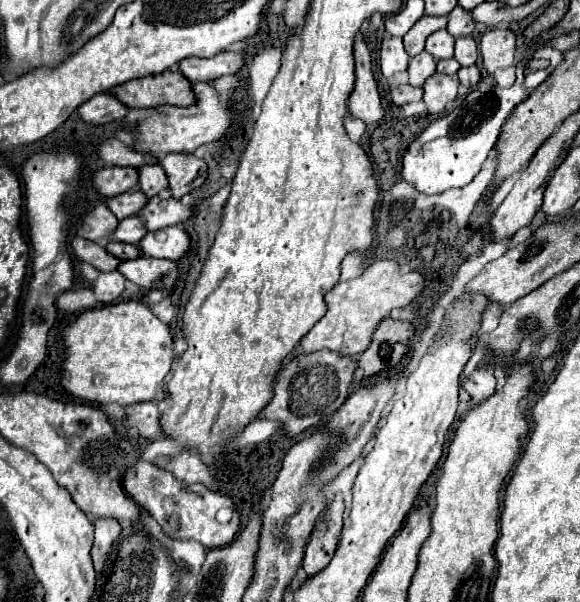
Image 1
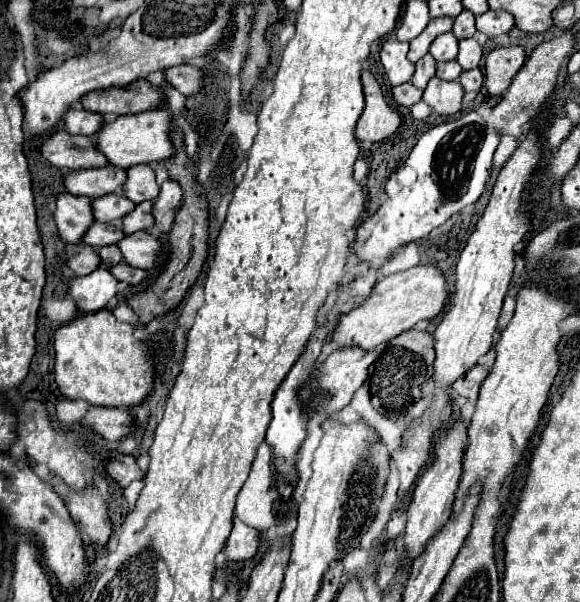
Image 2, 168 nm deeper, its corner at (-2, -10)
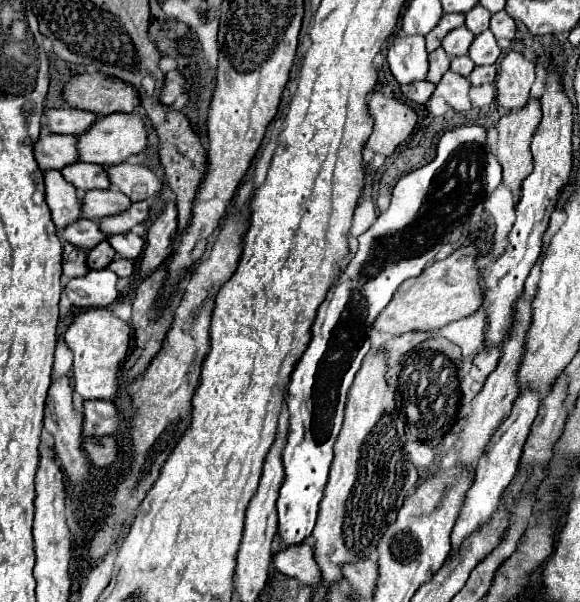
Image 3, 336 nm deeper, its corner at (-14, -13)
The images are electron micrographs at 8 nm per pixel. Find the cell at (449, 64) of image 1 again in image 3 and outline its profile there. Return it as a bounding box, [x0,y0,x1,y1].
[450,56,474,76]

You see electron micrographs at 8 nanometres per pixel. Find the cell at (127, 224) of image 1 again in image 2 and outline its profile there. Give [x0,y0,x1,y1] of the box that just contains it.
[84,223,124,249]

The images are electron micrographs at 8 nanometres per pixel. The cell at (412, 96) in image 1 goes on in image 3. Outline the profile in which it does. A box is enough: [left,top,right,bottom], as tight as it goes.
[400,80,434,104]

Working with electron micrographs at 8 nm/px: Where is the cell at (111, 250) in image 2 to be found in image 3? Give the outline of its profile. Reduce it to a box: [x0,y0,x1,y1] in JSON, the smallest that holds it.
[88,242,116,270]

